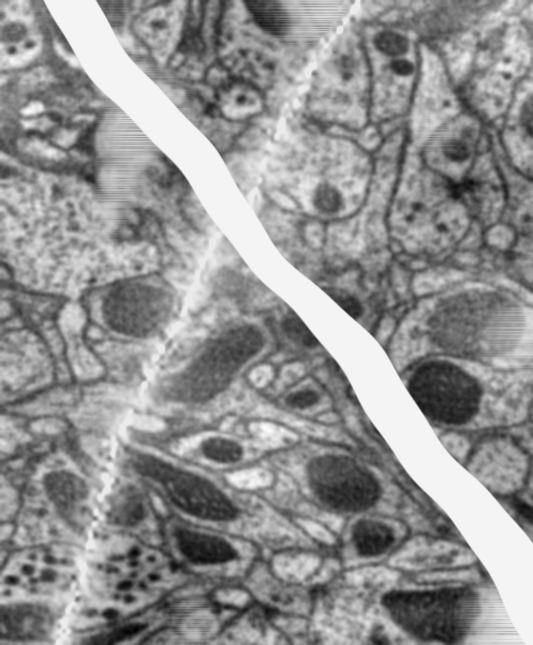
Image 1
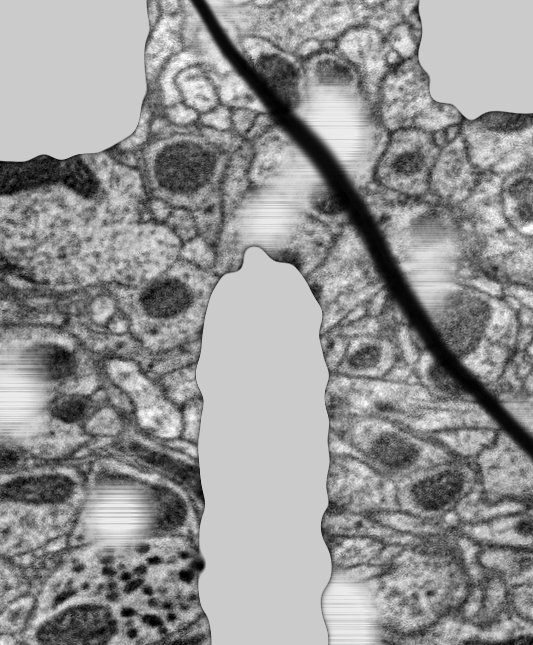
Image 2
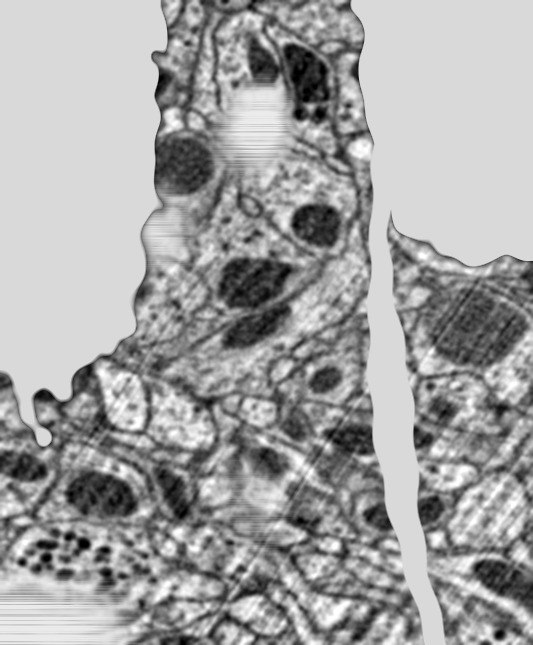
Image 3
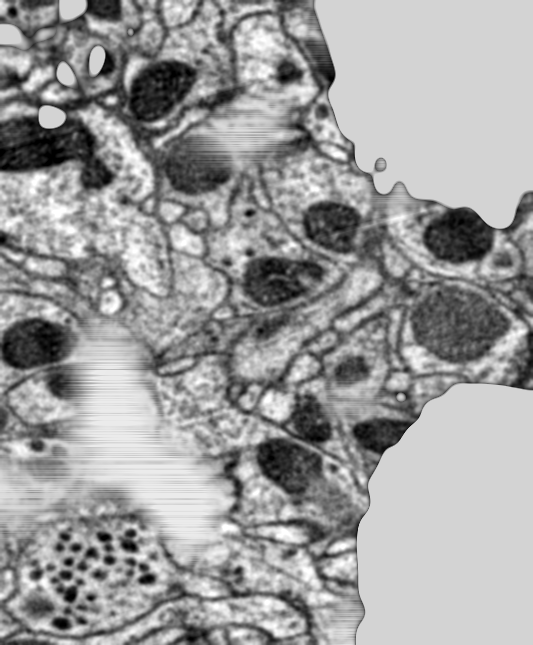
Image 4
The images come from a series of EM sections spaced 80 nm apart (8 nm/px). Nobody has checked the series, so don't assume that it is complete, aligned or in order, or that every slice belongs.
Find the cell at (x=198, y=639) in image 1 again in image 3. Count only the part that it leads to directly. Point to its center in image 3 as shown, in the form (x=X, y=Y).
(x=230, y=635)

